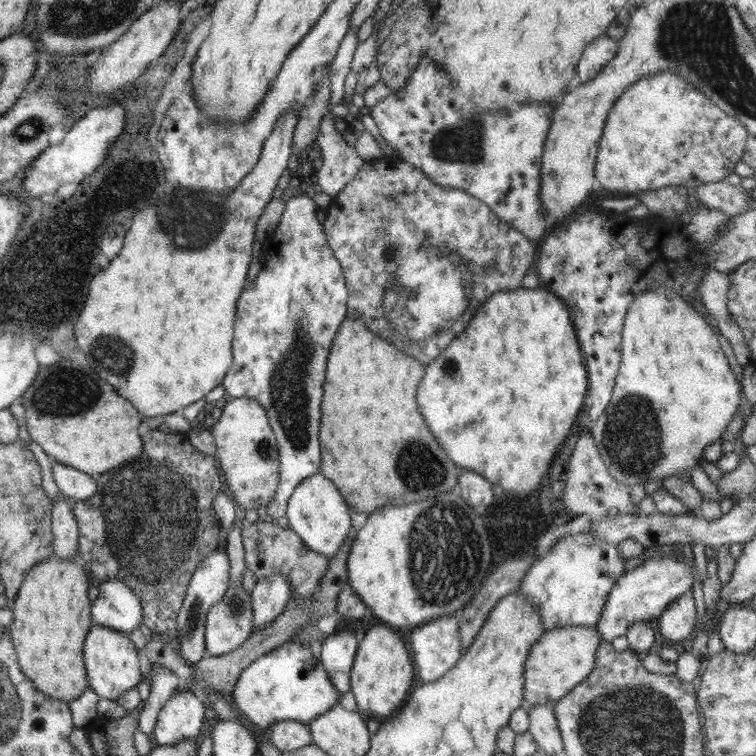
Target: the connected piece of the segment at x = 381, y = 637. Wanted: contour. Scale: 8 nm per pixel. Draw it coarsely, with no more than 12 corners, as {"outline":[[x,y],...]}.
{"outline":[[366,631],[350,672],[356,705],[390,716],[418,684],[406,642]]}

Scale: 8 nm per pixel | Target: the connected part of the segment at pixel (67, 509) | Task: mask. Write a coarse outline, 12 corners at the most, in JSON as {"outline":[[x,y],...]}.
{"outline":[[60,494],[53,503],[54,558],[77,554],[79,530],[72,506]]}

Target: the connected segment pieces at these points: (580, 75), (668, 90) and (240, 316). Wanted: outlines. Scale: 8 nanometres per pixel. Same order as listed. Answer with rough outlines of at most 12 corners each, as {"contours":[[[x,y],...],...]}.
{"contours":[[[602,36],[586,46],[576,82],[588,82],[614,58],[618,44]],[[678,73],[608,112],[596,183],[725,181],[748,129]],[[311,194],[290,198],[234,316],[226,399],[264,407],[286,516],[320,473],[348,288]]]}

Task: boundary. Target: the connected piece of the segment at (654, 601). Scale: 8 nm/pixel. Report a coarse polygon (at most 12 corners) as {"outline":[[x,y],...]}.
{"outline":[[644,561],[614,582],[595,626],[604,642],[658,619],[692,589],[694,561]]}

